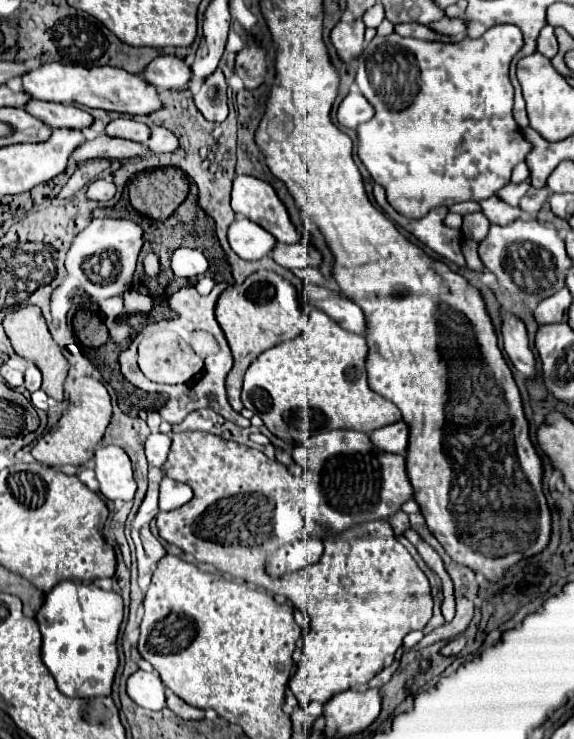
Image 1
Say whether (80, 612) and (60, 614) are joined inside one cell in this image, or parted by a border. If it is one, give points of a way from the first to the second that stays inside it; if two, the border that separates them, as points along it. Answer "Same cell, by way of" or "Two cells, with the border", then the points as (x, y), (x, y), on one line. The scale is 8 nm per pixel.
Same cell, by way of (70, 614)

